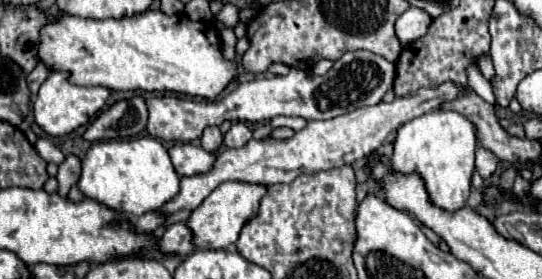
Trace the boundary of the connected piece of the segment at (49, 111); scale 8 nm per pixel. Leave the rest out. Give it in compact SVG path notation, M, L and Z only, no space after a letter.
M50 73L48 79L40 85L38 95L34 99L34 119L52 137L62 137L72 133L76 127L88 123L90 117L94 117L106 103L110 91L106 87L80 87L72 85L68 81L68 73Z

